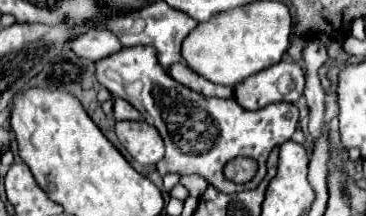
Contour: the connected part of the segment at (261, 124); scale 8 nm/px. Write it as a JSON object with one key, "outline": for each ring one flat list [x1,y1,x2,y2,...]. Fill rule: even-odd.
{"outline":[[150,46,122,48,120,52,96,60,96,78,114,98,130,102,148,124,158,128,166,144,166,156,158,162,158,172,162,176,166,172,202,174,224,194,254,190,266,176,270,150,290,140,298,122,298,108,290,102,274,102,262,110,244,110,232,98,204,98,202,94,192,92,190,88,174,82,166,70,158,66,154,48],[238,156,254,158,258,162,256,176,246,184,226,180,222,174,224,164]]}

